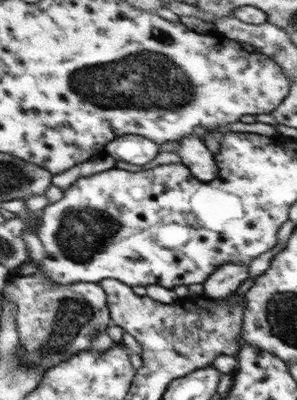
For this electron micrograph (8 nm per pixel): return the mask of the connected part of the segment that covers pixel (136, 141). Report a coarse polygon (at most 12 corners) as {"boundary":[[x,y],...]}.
{"boundary":[[124,135],[105,146],[117,162],[146,165],[159,143]]}

